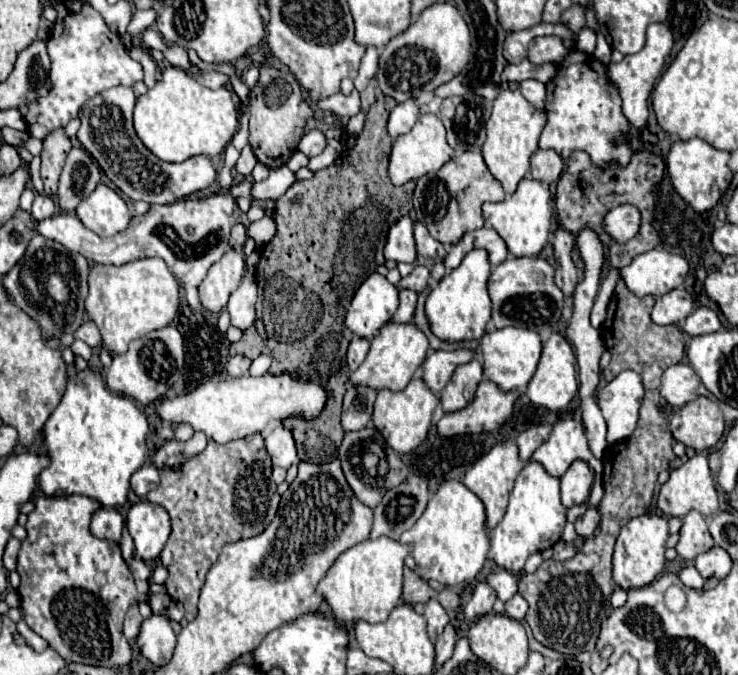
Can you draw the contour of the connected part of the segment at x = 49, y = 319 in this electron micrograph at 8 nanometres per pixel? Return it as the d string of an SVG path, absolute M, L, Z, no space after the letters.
M34 236L28 244L28 250L24 252L24 256L16 262L16 266L2 276L2 286L6 290L6 296L12 304L16 304L22 312L26 312L38 326L42 332L42 338L62 338L62 334L74 334L82 322L84 322L84 300L88 296L88 262L84 256L80 256L78 252L68 252L68 248L64 248L62 244L48 240L44 236Z

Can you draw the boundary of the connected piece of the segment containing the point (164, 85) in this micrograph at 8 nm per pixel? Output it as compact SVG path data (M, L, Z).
M168 66L162 72L162 80L150 88L144 96L136 98L136 108L134 108L134 128L142 144L160 160L164 162L184 162L190 156L208 156L216 158L224 152L226 144L232 140L232 136L238 130L238 112L236 104L232 100L232 92L228 88L218 88L210 90L204 84L200 84L192 74Z

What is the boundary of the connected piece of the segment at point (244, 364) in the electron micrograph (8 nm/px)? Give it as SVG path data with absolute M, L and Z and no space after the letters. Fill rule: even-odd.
M232 356L226 364L226 370L232 378L238 378L238 376L246 376L248 374L248 368L250 368L250 358L246 356Z

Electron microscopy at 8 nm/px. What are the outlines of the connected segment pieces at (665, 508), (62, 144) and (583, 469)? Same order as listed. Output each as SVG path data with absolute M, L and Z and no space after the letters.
M696 454L686 464L682 464L678 470L672 470L668 482L660 488L656 504L664 512L664 516L668 516L668 518L670 516L682 518L690 510L698 510L704 516L716 514L718 512L718 492L716 492L714 482L712 482L712 474L710 474L710 468L708 468L708 458L704 454Z
M58 128L56 132L50 132L44 138L42 170L40 170L40 176L44 182L44 194L48 194L48 196L56 194L58 178L60 178L60 172L62 172L62 166L64 166L64 160L68 156L70 148L72 148L72 144L66 138L62 128Z
M576 460L568 468L568 472L560 478L560 482L562 482L562 504L566 508L570 508L574 504L586 504L590 498L592 480L594 480L592 468L586 462Z

